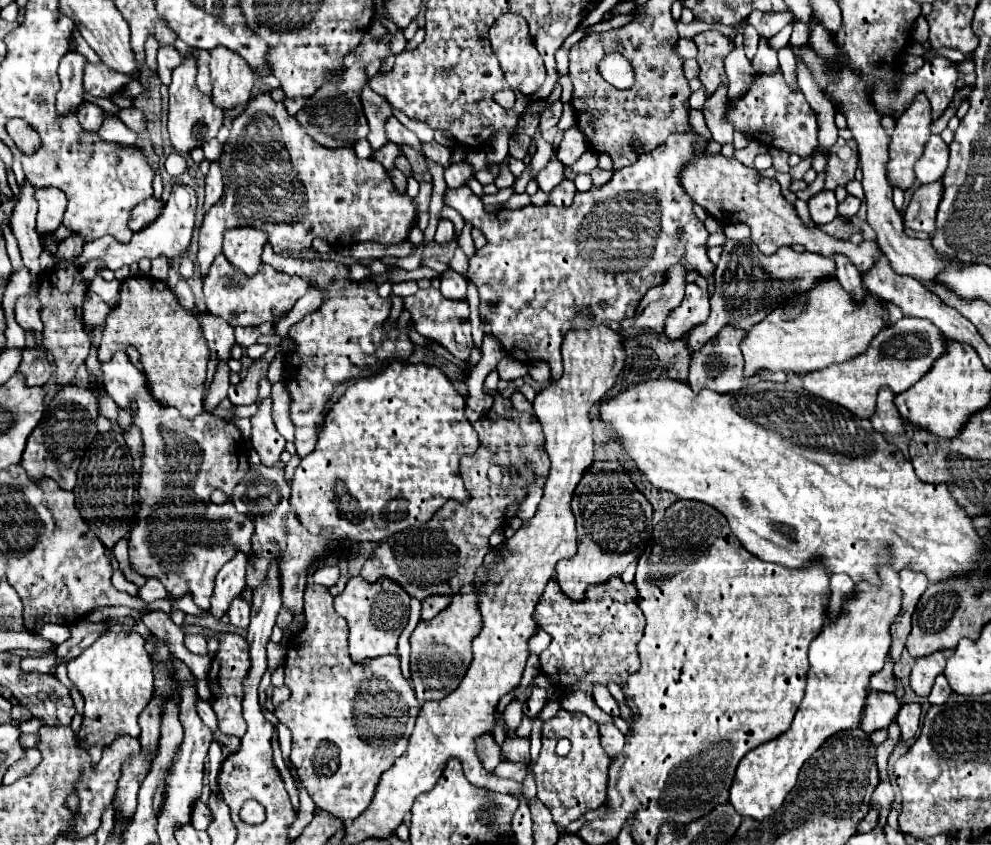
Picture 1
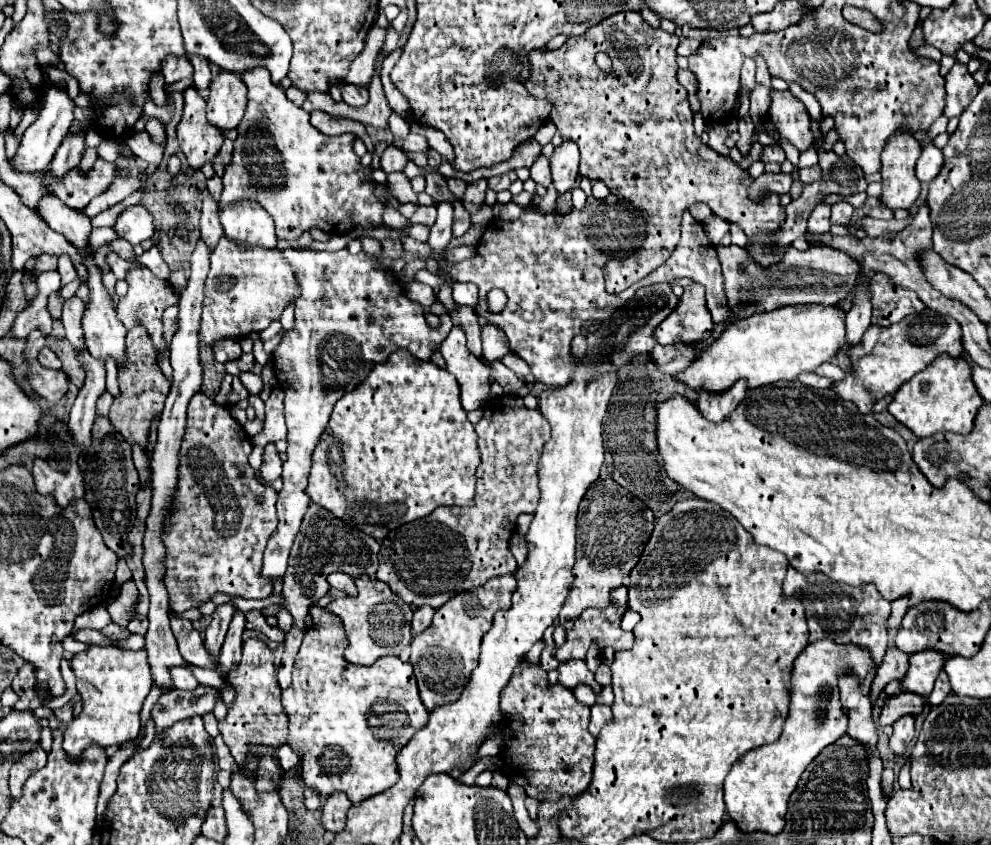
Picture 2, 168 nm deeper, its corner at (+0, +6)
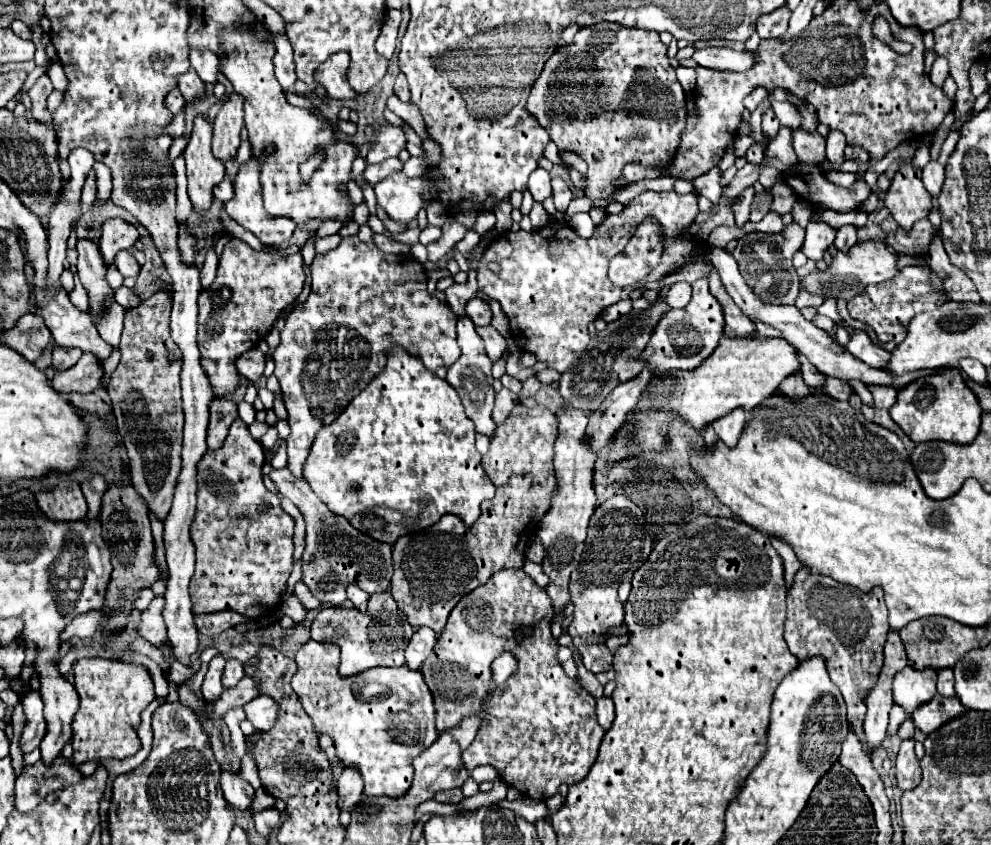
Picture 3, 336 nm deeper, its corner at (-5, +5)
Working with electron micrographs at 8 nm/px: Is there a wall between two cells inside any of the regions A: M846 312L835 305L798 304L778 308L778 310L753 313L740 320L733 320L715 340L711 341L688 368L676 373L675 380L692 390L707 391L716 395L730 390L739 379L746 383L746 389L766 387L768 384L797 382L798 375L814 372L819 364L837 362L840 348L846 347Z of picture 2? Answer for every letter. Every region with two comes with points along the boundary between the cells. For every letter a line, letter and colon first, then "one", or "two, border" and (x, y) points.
A: one

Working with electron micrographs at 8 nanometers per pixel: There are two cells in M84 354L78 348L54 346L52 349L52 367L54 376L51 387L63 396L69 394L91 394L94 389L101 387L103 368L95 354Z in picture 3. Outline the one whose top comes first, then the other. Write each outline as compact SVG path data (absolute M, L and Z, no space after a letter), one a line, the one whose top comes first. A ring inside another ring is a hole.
M54 346L52 349L52 367L54 370L63 371L71 369L77 362L82 361L84 354L78 348Z
M87 353L85 360L77 362L71 369L54 371L51 387L63 396L69 394L91 394L94 389L101 387L103 368L95 354Z

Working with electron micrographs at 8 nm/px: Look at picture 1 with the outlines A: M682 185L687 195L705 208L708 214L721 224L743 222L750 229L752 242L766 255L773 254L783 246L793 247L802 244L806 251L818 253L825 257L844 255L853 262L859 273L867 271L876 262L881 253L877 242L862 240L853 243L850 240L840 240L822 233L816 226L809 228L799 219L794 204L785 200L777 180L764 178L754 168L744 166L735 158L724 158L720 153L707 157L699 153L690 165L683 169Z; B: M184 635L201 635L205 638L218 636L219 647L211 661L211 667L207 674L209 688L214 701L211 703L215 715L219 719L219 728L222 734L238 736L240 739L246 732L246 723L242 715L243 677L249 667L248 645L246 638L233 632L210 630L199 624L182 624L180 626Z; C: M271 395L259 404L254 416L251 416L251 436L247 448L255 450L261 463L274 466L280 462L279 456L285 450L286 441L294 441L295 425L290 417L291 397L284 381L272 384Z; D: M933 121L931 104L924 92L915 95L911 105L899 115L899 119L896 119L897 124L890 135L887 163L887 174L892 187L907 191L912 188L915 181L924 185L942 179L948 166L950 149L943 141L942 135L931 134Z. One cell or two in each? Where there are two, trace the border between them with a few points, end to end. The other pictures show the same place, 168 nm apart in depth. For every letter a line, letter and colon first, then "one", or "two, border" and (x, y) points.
A: one
B: one
C: two, border (270, 396), (274, 426), (286, 440)
D: two, border (931, 134), (913, 167), (916, 180)

